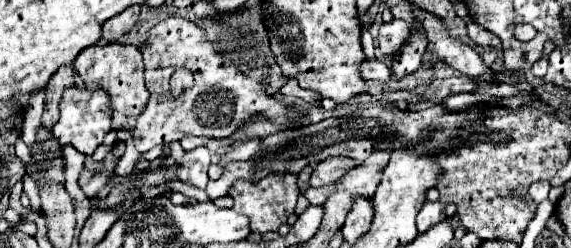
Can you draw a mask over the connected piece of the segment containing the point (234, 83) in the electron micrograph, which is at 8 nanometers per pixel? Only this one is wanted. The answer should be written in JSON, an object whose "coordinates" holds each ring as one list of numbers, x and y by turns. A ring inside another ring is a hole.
{"coordinates":[[169,16,161,20,149,30,139,50,145,60,145,84,151,94,133,130,133,144,141,154,153,146,181,140,185,134,223,140,255,114,265,114,277,126,287,126,289,122,297,122,303,112,301,108,295,110,275,102,259,82,237,70,225,54,219,54,207,32,187,18],[177,68,189,68,193,72,195,94,183,94,181,98,169,96,169,78]]}

